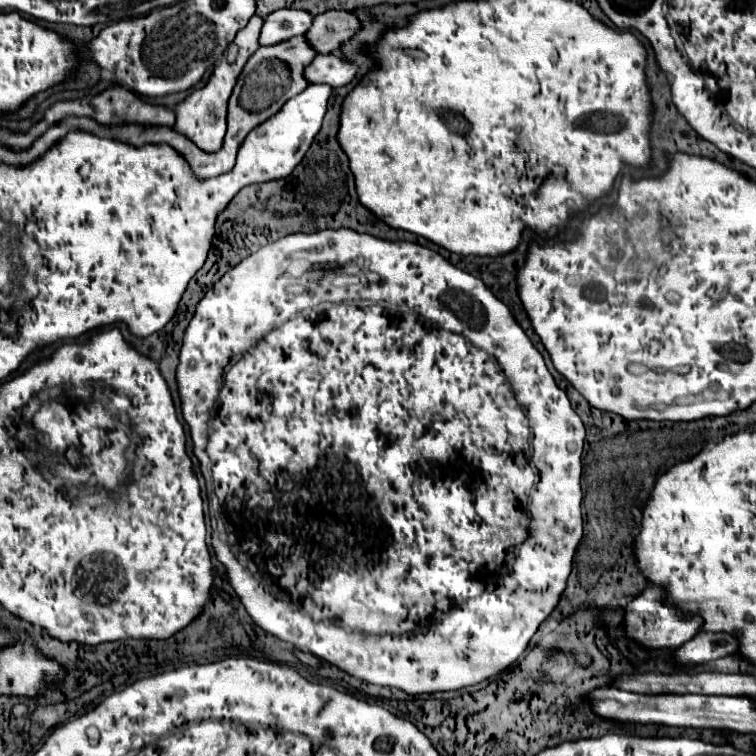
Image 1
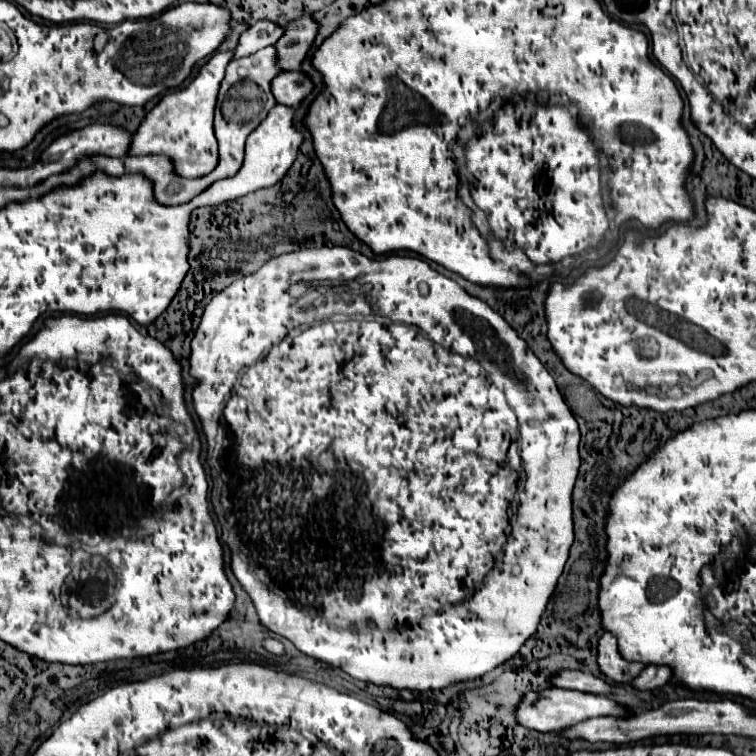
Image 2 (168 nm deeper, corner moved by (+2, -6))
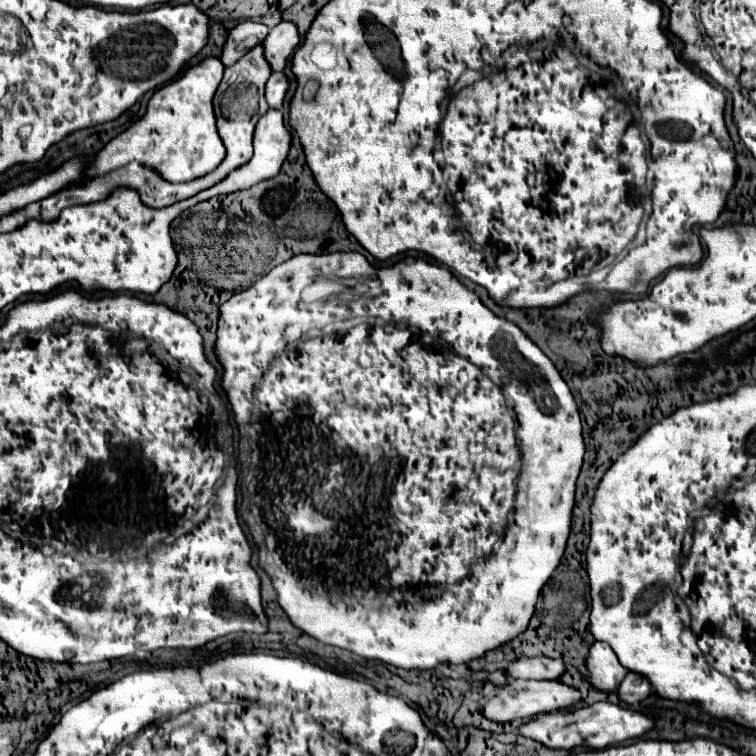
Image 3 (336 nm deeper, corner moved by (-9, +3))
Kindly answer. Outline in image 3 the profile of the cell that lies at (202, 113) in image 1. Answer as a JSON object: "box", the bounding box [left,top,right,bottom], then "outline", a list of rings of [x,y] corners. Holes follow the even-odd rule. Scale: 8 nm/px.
{"box":[76,57,226,185],"outline":[[[208,57],[198,65],[188,67],[178,79],[160,87],[152,95],[146,115],[138,119],[130,129],[106,143],[104,149],[84,165],[84,179],[78,179],[76,183],[80,185],[84,181],[90,181],[92,177],[100,177],[132,161],[148,169],[156,169],[160,177],[170,183],[186,183],[216,169],[226,155],[224,143],[216,131],[212,107],[212,97],[222,81],[222,73],[224,65],[220,63],[220,59]]]}

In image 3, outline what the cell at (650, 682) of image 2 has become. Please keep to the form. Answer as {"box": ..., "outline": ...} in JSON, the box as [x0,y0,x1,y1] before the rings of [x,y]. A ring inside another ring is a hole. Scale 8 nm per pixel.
{"box":[618,673,650,705],"outline":[[[628,673],[624,677],[624,681],[618,685],[618,697],[626,705],[632,705],[632,703],[638,703],[638,701],[646,699],[648,693],[650,693],[648,681],[644,677],[636,675],[636,673]]]}

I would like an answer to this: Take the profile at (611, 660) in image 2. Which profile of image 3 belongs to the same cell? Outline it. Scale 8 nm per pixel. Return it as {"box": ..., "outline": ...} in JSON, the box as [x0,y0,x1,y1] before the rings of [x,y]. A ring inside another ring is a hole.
{"box":[582,641,628,691],"outline":[[[596,641],[586,657],[586,669],[582,671],[582,677],[588,685],[592,685],[598,691],[614,691],[616,685],[624,679],[628,671],[618,663],[616,655],[606,643]]]}

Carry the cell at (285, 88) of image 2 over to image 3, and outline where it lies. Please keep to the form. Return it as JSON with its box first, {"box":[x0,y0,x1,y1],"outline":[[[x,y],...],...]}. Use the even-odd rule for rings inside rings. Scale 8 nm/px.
{"box":[266,73,288,109],"outline":[[[272,73],[266,85],[266,101],[272,109],[282,109],[282,101],[288,89],[288,79],[284,73]]]}

